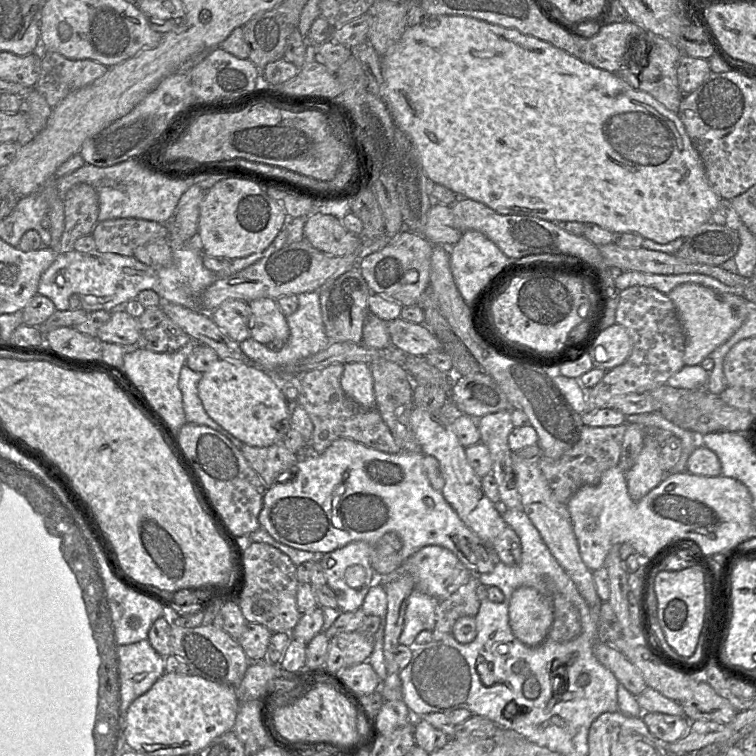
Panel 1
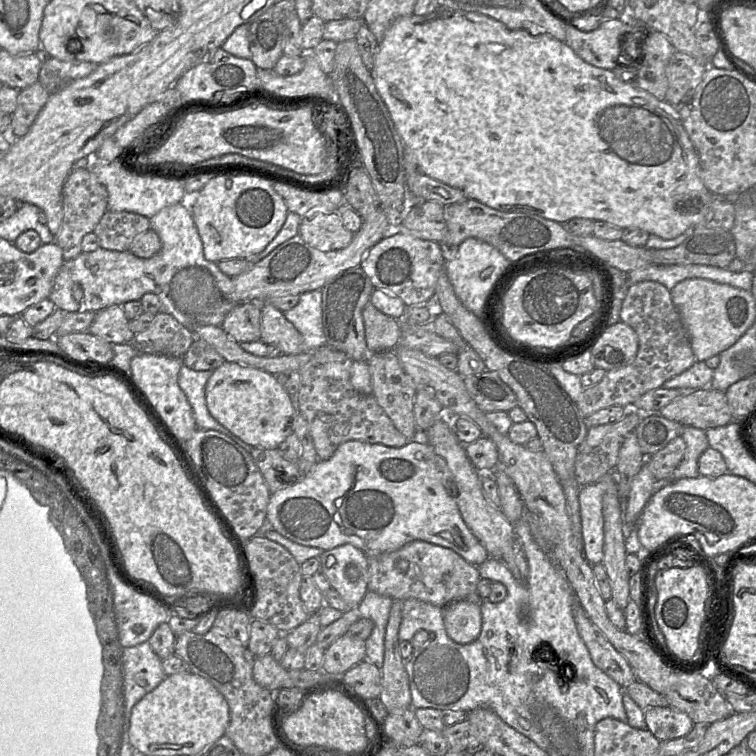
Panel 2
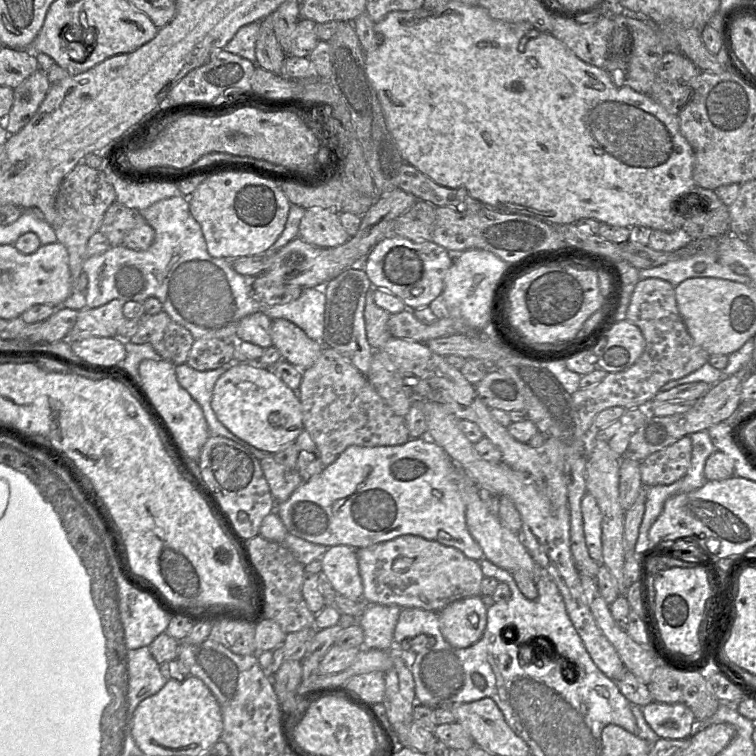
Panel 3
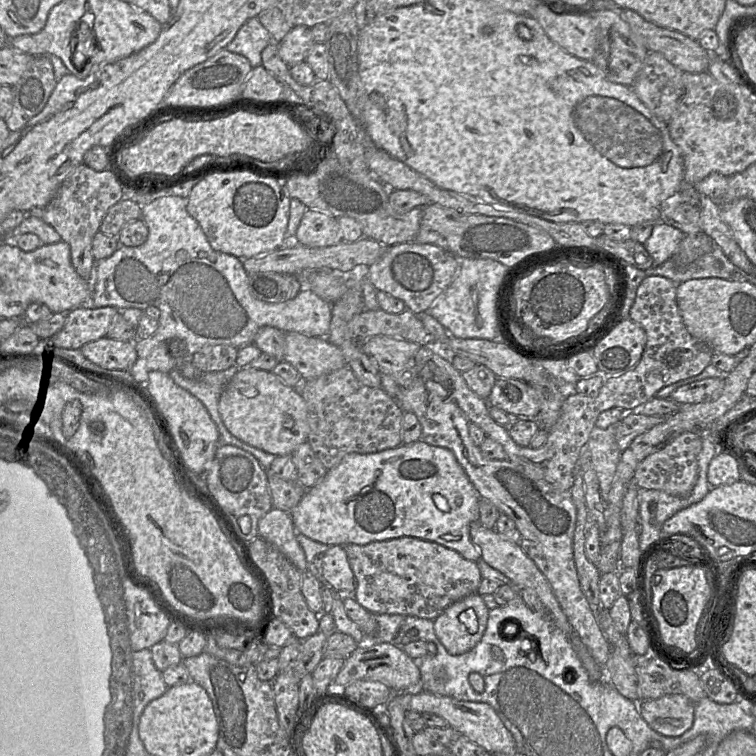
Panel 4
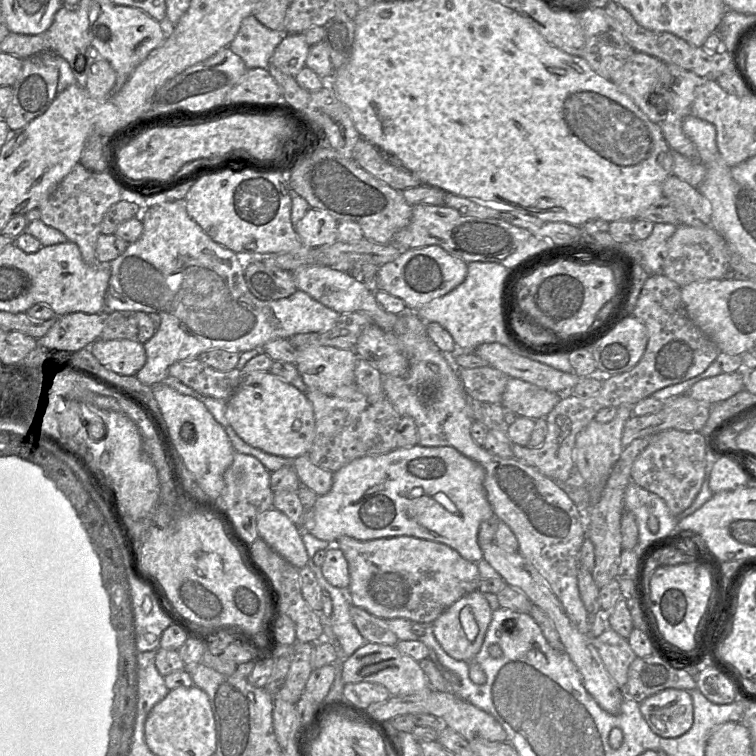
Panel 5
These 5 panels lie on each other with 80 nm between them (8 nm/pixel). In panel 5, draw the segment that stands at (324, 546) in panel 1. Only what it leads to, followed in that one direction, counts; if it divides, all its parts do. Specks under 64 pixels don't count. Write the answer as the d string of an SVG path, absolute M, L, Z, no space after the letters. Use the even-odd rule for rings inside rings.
M412 447L396 448L386 454L358 458L333 474L331 490L318 496L315 505L303 514L301 529L314 537L335 542L342 536L360 541L412 536L443 543L456 550L464 559L478 563L483 552L478 543L481 523L494 512L484 488L485 470L474 460L461 454L454 447ZM444 493L457 507L457 513L447 511L436 501L436 495Z

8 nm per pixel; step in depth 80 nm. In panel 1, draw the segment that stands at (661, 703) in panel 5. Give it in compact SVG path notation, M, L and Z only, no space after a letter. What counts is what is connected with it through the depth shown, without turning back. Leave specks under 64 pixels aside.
M643 712L641 718L649 732L665 744L681 739L690 726L690 721L685 716Z

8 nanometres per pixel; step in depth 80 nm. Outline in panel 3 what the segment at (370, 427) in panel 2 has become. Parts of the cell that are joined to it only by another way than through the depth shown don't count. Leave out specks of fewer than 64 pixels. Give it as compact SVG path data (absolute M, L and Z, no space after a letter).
M324 346L318 360L302 371L298 393L303 427L314 441L324 468L351 445L397 446L410 439L405 418L396 415L367 377L333 348Z

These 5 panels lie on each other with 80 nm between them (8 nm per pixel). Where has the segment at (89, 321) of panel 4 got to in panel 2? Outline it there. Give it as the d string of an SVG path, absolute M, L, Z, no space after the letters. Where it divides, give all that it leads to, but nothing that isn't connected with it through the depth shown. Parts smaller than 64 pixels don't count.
M120 305L96 312L88 332L111 344L131 343L135 335L129 329L129 320Z

